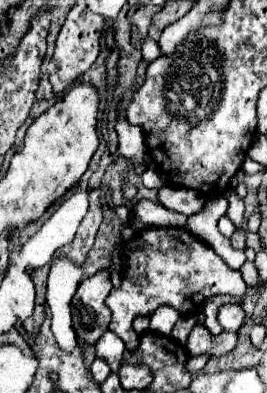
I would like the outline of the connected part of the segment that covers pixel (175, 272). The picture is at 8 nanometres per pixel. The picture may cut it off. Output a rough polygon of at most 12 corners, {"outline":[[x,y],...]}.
{"outline":[[178,227],[140,231],[106,305],[136,349],[136,315],[194,315],[246,283]]}

